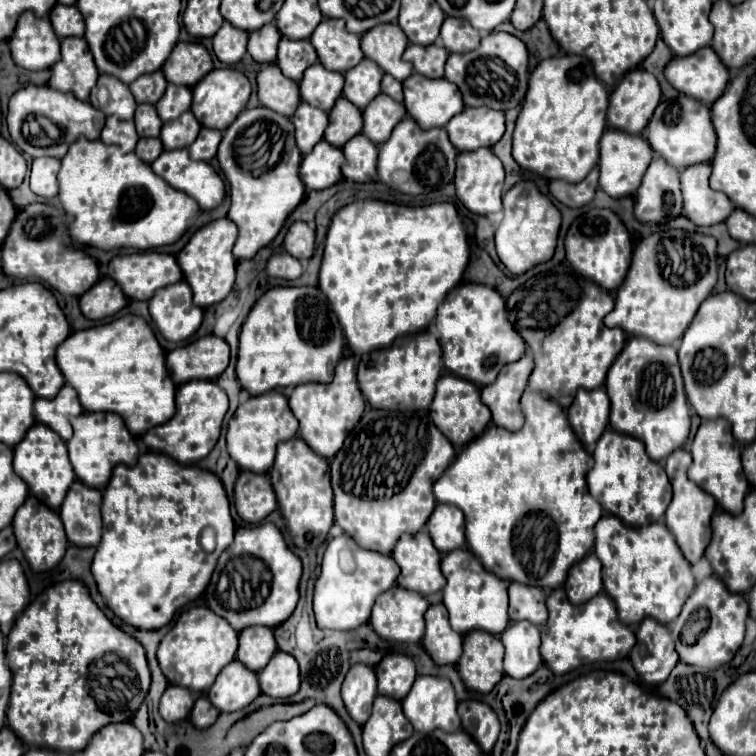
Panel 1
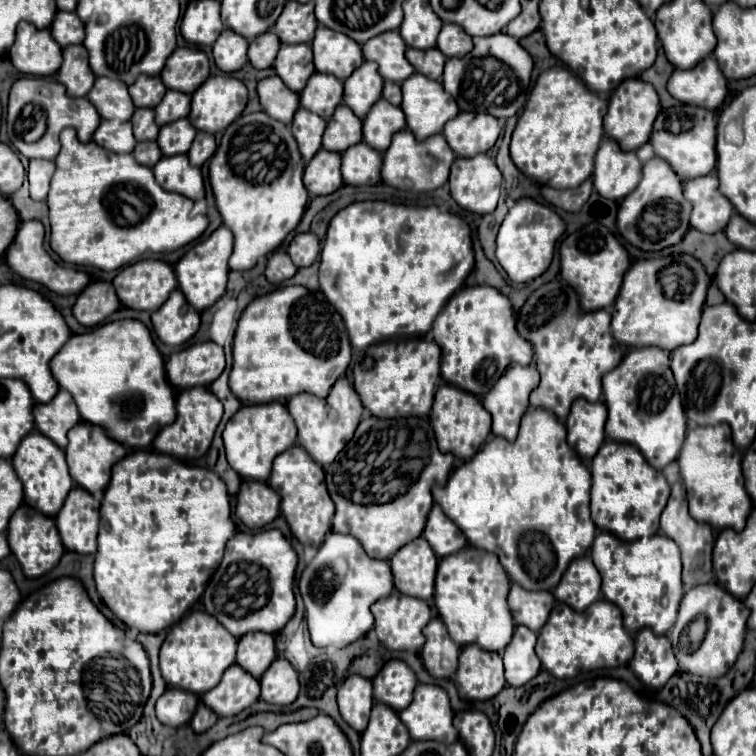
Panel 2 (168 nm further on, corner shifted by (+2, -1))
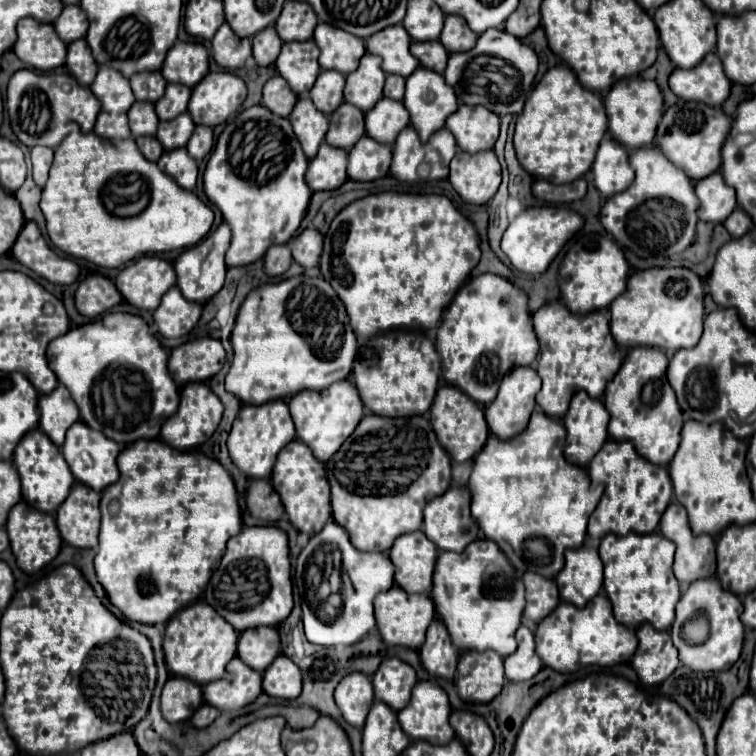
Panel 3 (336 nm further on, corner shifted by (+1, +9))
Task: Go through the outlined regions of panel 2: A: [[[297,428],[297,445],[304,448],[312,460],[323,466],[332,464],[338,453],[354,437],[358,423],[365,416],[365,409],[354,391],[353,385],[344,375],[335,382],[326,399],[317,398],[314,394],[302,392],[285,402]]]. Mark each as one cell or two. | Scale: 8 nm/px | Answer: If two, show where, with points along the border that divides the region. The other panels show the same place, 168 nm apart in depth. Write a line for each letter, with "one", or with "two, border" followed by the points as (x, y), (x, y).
A: one

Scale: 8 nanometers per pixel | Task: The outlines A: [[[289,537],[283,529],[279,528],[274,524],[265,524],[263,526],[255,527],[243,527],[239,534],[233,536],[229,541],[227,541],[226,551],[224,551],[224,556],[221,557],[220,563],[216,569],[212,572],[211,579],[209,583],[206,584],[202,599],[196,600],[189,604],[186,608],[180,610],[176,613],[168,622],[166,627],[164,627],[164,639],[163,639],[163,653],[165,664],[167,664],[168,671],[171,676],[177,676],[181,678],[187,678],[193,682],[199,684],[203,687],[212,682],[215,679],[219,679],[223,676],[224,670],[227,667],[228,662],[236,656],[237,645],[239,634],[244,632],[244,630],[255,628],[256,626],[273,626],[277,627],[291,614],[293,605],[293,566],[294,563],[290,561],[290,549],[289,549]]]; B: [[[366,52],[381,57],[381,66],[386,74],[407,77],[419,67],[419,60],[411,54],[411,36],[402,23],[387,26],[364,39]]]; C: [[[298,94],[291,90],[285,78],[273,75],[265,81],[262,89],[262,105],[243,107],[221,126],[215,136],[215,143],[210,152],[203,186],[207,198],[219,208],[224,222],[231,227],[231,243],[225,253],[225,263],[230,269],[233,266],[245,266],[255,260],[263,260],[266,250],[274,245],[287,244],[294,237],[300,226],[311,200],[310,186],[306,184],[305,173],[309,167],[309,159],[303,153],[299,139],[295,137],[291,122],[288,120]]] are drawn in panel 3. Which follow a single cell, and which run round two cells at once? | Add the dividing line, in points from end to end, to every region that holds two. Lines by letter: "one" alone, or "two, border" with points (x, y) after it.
A: two, border (202, 599), (221, 616), (239, 633)
B: one
C: two, border (261, 105), (274, 113), (287, 118)

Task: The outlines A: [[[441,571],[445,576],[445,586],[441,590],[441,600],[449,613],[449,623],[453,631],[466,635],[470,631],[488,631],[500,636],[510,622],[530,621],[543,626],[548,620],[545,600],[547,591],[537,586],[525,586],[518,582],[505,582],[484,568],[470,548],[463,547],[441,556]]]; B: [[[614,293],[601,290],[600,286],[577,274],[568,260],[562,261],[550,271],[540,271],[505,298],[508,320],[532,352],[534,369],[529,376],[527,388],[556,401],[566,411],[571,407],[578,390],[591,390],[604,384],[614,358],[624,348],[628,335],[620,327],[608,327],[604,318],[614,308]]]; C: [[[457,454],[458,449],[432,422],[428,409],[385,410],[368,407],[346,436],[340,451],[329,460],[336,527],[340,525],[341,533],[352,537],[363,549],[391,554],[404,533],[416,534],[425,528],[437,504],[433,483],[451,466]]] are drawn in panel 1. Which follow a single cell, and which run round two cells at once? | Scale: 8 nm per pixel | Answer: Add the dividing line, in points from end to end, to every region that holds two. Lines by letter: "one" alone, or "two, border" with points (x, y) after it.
A: two, border (508, 583), (506, 586), (508, 598), (507, 614), (511, 621)
B: one
C: one

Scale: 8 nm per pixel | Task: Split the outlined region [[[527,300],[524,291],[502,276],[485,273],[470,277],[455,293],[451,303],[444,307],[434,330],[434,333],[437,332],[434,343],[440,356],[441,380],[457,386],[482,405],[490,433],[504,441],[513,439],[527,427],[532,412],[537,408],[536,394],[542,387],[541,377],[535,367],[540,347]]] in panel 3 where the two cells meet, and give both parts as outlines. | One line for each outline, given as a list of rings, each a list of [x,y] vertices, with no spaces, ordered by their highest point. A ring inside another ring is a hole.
[[[480,274],[464,282],[451,303],[444,307],[434,330],[434,333],[437,332],[437,336],[434,335],[434,343],[440,356],[441,380],[457,386],[464,394],[484,406],[496,398],[504,374],[519,366],[535,366],[540,355],[540,347],[527,300],[524,291],[497,274]]]
[[[519,366],[504,374],[496,398],[483,406],[490,433],[504,441],[521,433],[527,427],[532,412],[537,408],[536,394],[541,387],[542,380],[535,366]]]

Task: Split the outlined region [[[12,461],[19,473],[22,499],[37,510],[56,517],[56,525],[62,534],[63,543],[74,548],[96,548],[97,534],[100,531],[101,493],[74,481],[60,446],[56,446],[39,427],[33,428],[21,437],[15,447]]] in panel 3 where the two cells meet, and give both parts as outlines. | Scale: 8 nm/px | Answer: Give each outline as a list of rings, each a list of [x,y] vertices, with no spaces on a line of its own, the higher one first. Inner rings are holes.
[[[39,427],[33,428],[21,437],[20,442],[15,447],[12,461],[17,473],[19,473],[22,499],[37,510],[55,516],[59,505],[65,501],[75,483],[60,446],[56,446]]]
[[[74,483],[69,495],[56,510],[56,525],[63,543],[74,548],[97,547],[100,531],[101,493],[82,483]]]

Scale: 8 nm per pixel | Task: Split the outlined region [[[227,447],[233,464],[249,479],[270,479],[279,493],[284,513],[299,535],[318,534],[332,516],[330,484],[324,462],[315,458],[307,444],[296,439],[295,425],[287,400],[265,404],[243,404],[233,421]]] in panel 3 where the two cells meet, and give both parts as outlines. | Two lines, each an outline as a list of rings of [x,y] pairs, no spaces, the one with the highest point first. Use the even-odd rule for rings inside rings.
[[[271,400],[259,405],[243,404],[232,425],[227,447],[233,464],[249,479],[270,479],[278,452],[296,439],[287,400]]]
[[[293,439],[278,452],[270,482],[279,493],[286,517],[298,530],[299,535],[303,535],[303,532],[305,537],[318,534],[332,516],[330,484],[324,462],[315,458],[307,444]]]

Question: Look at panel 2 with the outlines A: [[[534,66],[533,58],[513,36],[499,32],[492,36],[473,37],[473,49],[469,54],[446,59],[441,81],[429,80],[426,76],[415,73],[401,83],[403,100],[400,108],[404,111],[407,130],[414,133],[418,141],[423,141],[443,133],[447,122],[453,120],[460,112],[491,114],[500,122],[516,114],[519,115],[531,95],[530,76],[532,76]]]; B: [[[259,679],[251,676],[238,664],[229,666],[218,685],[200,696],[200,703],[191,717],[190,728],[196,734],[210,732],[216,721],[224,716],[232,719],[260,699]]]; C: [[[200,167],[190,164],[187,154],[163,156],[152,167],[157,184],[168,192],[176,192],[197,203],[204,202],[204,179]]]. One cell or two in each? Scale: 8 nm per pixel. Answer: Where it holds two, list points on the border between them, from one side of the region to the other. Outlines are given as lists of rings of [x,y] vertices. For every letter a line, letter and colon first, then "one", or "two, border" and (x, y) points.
A: two, border (441, 81), (440, 83), (444, 90), (454, 100), (460, 111)
B: two, border (200, 702), (209, 707), (220, 719)
C: one

